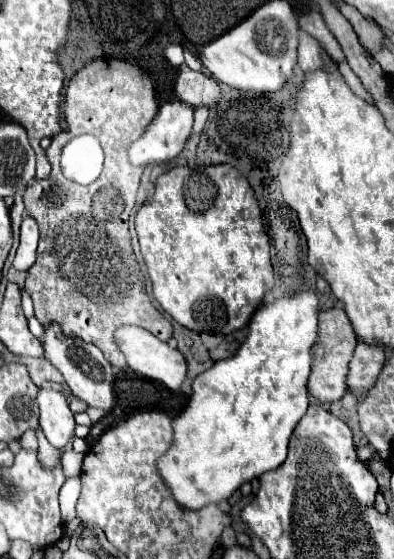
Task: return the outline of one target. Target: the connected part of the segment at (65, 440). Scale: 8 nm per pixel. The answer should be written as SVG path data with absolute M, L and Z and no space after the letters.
M41 389L37 395L39 403L39 425L47 437L47 441L57 447L65 449L73 441L73 413L69 409L69 403L61 391L55 389Z

